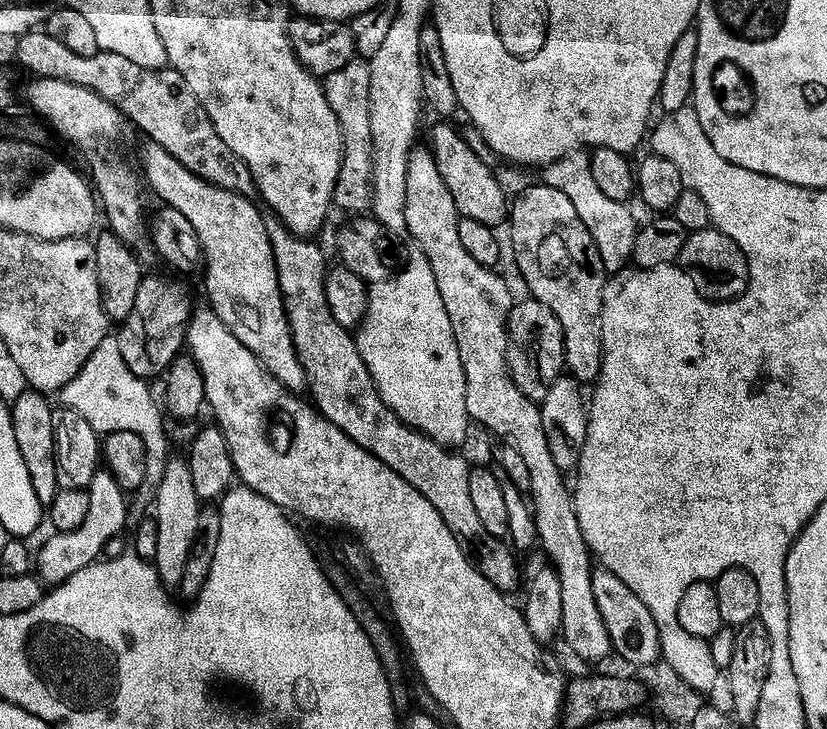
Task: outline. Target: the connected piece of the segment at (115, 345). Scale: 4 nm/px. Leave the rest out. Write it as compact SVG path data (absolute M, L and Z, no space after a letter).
M105 338L98 342L94 354L86 358L80 372L74 374L70 382L60 389L59 402L63 407L74 408L86 422L90 422L97 433L107 434L114 430L130 430L144 440L149 450L164 440L164 420L160 417L160 408L148 389L149 381L142 376L135 376L122 358L120 341L116 338Z

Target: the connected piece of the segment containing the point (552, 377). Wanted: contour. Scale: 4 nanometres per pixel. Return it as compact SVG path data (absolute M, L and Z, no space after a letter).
M531 298L517 299L508 312L508 341L506 342L508 372L512 381L526 394L526 398L537 402L546 398L550 386L565 371L564 335L554 310Z

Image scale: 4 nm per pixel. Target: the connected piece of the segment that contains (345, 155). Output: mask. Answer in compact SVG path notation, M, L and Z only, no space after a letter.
M354 58L350 62L346 62L346 66L342 66L342 70L334 70L334 74L323 77L324 93L326 94L326 102L330 102L330 110L334 110L334 118L338 118L338 126L340 127L340 139L342 141L342 155L340 158L340 169L338 170L338 178L334 182L334 194L332 195L333 205L347 214L364 214L369 211L372 202L372 135L368 127L370 126L370 66L368 60L364 58Z

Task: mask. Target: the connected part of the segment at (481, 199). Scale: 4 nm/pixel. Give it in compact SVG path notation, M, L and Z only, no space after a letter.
M436 123L440 124L432 128L432 141L430 141L432 157L438 166L438 174L442 174L442 182L446 182L450 190L450 198L454 198L457 212L465 220L482 222L485 229L499 229L499 224L509 219L510 196L504 193L499 178L492 173L493 165L489 161L478 158L478 154L474 154L471 143L467 139L463 140L448 125L451 123Z

